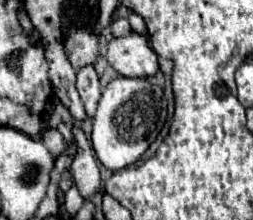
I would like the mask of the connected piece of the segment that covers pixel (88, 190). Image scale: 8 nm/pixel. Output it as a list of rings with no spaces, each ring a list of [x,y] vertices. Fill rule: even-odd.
[[[74,127],[72,131],[76,135],[78,153],[70,165],[70,173],[74,177],[74,183],[80,191],[80,195],[92,197],[100,189],[100,173],[98,173],[98,165],[96,165],[94,153],[92,153],[92,145],[86,139],[86,135],[82,133],[82,129]]]

